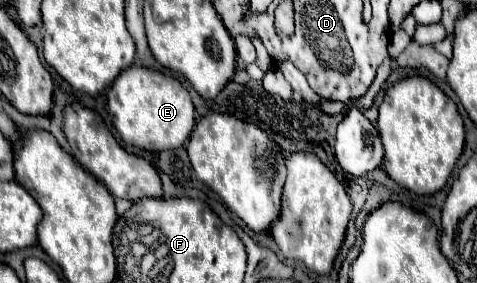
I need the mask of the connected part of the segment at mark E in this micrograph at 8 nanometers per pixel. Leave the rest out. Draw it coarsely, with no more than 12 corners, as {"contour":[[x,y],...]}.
{"contour":[[128,67],[108,89],[124,143],[182,147],[196,123],[180,81]]}

